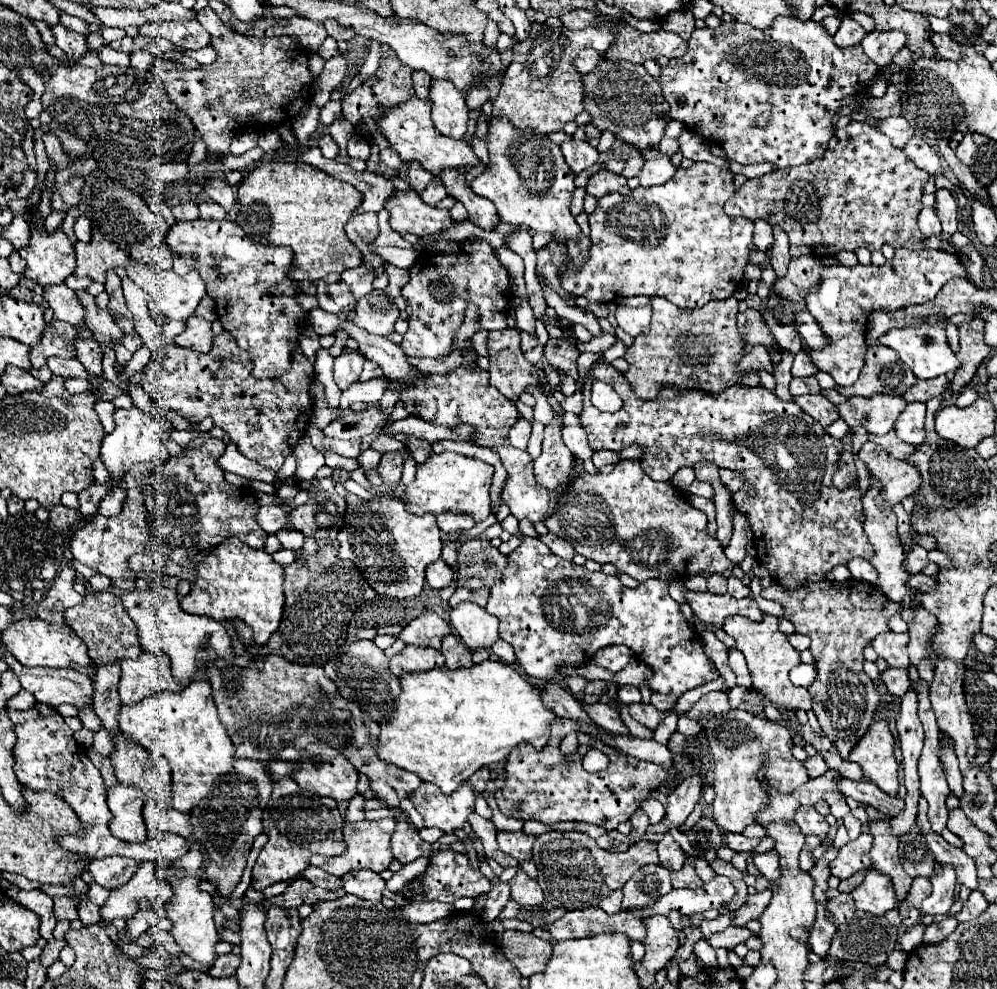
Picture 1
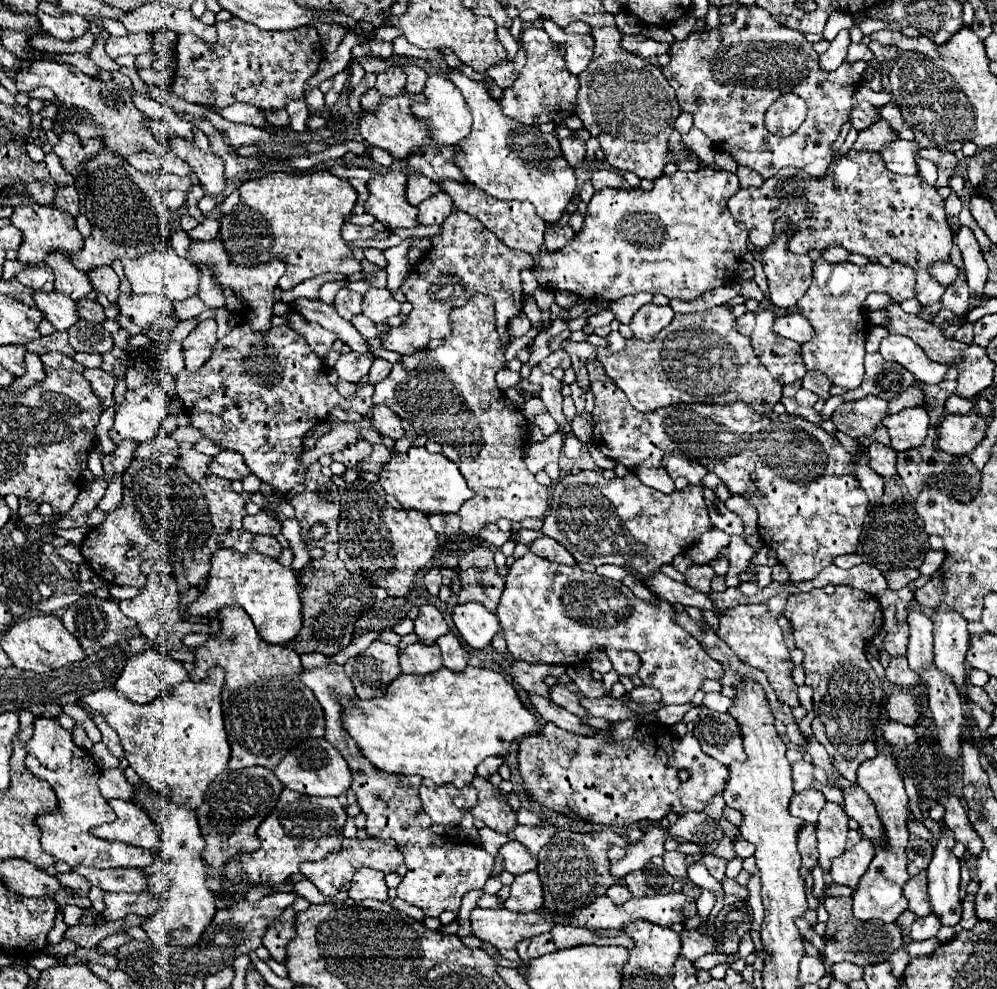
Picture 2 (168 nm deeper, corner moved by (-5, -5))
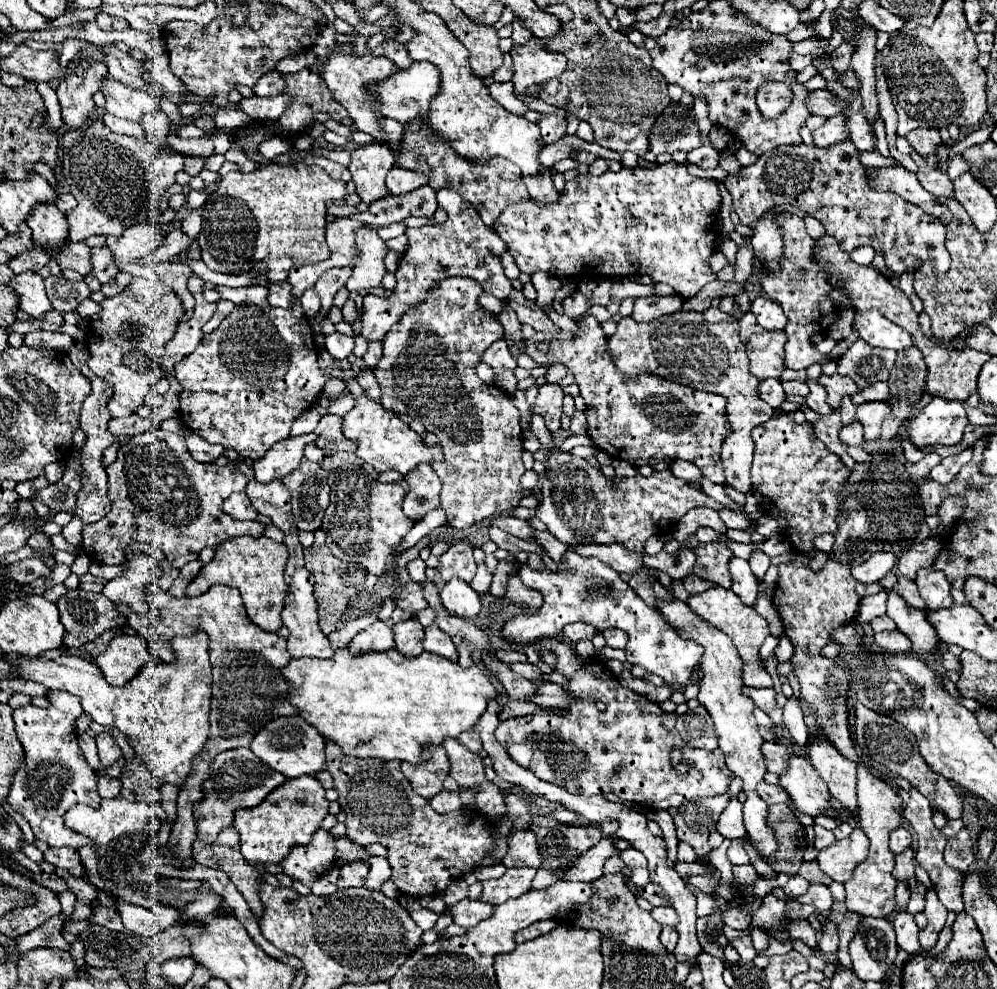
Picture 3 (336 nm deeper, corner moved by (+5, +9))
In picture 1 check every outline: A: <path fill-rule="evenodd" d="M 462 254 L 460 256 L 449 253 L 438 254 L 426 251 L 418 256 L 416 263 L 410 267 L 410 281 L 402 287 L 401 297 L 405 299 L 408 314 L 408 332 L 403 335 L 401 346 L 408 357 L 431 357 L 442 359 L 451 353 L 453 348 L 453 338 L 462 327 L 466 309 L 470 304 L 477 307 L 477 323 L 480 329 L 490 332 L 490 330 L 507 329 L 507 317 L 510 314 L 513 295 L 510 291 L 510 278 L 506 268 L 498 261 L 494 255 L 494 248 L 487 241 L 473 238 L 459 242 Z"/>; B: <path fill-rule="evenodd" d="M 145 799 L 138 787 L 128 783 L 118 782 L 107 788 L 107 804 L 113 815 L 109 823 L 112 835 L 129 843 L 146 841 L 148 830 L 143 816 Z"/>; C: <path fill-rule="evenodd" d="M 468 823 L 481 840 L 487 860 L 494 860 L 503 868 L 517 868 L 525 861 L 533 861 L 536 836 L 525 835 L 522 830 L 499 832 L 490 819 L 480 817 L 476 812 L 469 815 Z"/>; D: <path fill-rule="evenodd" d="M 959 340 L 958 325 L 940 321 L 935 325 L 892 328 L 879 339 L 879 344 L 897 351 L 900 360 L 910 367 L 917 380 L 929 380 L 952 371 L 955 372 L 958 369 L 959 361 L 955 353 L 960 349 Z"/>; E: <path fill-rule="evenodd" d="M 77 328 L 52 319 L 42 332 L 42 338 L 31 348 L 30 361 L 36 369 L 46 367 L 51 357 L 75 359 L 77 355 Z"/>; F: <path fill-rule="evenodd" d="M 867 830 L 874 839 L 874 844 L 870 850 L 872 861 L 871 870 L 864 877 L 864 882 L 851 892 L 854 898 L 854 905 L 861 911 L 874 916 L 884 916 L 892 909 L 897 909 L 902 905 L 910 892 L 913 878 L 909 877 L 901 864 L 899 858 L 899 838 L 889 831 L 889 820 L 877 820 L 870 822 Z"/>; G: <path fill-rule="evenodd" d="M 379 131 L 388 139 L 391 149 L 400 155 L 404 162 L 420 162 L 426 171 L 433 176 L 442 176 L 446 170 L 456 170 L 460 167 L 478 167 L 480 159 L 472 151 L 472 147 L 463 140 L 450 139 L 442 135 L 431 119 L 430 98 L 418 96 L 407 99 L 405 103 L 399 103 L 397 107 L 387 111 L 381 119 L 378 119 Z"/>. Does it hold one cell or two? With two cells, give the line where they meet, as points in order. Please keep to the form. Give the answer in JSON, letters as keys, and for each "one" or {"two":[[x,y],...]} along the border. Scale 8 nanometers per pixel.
{"A":"one","B":"one","C":{"two":[[498,831],[496,835],[498,847],[503,852],[509,854],[518,866]]},"D":{"two":[[949,324],[945,328],[945,338],[949,349],[954,354]]},"E":"one","F":{"two":[[871,870],[873,869],[884,874],[890,880],[898,906]]},"G":"one"}

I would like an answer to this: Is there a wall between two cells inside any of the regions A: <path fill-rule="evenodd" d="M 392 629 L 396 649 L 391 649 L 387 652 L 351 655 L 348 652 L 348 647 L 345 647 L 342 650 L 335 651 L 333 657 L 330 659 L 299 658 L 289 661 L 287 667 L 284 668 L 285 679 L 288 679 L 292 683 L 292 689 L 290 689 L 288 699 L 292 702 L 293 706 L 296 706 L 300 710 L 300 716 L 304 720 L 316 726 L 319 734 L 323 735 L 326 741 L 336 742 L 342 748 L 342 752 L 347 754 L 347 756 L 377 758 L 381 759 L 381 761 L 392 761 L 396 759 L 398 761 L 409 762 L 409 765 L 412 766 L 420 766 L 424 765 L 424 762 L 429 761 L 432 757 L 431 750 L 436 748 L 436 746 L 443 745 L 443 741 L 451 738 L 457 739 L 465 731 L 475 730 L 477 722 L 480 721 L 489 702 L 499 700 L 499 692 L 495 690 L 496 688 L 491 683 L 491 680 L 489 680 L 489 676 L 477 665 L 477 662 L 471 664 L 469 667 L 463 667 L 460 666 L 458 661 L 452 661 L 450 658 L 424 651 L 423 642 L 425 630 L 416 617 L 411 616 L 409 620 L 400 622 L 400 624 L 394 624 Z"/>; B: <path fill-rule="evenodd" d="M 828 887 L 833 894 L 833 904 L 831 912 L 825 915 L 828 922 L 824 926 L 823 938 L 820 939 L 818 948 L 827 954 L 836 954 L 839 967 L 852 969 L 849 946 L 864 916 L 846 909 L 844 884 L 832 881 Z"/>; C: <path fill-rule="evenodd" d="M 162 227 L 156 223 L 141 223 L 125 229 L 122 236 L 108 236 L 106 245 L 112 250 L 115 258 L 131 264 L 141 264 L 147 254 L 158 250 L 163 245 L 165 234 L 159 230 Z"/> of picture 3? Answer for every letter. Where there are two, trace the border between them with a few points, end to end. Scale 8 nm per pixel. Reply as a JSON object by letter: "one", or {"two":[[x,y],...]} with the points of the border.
{"A":{"two":[[396,649],[406,657],[414,657],[423,650]]},"B":{"two":[[827,923],[831,922],[837,930],[839,940],[836,954]]},"C":"one"}

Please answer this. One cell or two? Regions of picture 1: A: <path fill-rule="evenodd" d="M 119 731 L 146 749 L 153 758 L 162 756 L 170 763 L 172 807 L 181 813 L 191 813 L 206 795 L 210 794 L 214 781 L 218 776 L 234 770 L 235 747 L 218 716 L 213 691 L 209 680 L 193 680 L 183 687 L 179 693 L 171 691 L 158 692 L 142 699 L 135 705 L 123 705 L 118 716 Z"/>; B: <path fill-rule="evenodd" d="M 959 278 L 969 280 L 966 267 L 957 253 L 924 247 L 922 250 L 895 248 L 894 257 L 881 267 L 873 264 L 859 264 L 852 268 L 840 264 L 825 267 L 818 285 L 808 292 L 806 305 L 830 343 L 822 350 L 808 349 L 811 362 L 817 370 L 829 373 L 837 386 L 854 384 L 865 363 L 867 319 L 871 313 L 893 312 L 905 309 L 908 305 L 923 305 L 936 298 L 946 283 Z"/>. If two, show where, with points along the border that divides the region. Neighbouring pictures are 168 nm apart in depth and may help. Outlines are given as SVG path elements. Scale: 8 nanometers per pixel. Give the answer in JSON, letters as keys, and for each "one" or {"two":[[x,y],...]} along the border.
{"A":"one","B":"one"}

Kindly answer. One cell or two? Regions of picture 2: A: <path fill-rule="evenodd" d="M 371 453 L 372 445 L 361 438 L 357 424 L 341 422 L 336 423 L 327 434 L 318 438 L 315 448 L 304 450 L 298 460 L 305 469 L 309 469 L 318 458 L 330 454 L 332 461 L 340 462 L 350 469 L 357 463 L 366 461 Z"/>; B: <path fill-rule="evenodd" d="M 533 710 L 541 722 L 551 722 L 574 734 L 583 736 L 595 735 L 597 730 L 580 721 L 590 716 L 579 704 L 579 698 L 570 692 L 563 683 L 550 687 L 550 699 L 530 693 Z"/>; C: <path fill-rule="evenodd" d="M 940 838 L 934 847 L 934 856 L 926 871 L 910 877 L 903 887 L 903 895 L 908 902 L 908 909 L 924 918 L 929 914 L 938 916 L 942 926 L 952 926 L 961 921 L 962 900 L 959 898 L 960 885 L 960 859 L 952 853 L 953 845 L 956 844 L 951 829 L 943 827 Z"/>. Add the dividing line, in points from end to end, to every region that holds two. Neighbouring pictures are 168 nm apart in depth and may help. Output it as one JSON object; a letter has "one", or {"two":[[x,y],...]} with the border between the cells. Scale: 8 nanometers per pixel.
{"A":{"two":[[361,439],[348,443],[331,455]]},"B":{"two":[[549,700],[571,711],[579,719]]},"C":{"two":[[926,871],[927,894],[929,907],[932,912]]}}

